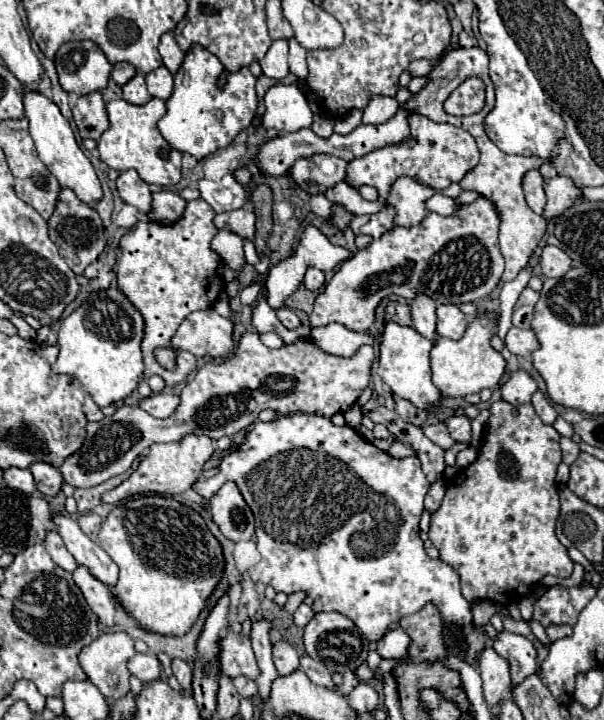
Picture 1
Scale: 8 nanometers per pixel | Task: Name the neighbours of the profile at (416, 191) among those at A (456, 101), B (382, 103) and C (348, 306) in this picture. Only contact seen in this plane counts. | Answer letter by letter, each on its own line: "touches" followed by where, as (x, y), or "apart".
A: apart
B: apart
C: touches (413, 225)

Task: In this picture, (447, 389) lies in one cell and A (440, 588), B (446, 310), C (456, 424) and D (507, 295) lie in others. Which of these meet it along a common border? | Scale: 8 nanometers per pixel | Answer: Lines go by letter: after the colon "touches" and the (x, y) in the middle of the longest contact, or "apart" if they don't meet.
A: apart
B: touches (455, 339)
C: apart
D: touches (496, 322)

